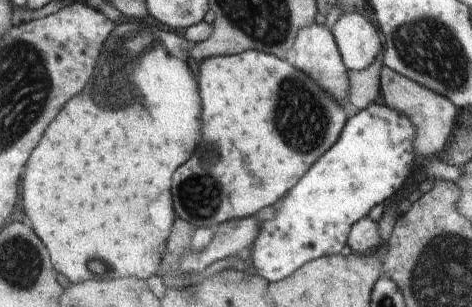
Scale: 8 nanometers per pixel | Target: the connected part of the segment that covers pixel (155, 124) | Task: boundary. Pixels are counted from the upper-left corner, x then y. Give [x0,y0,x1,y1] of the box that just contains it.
[20,22,204,283]

